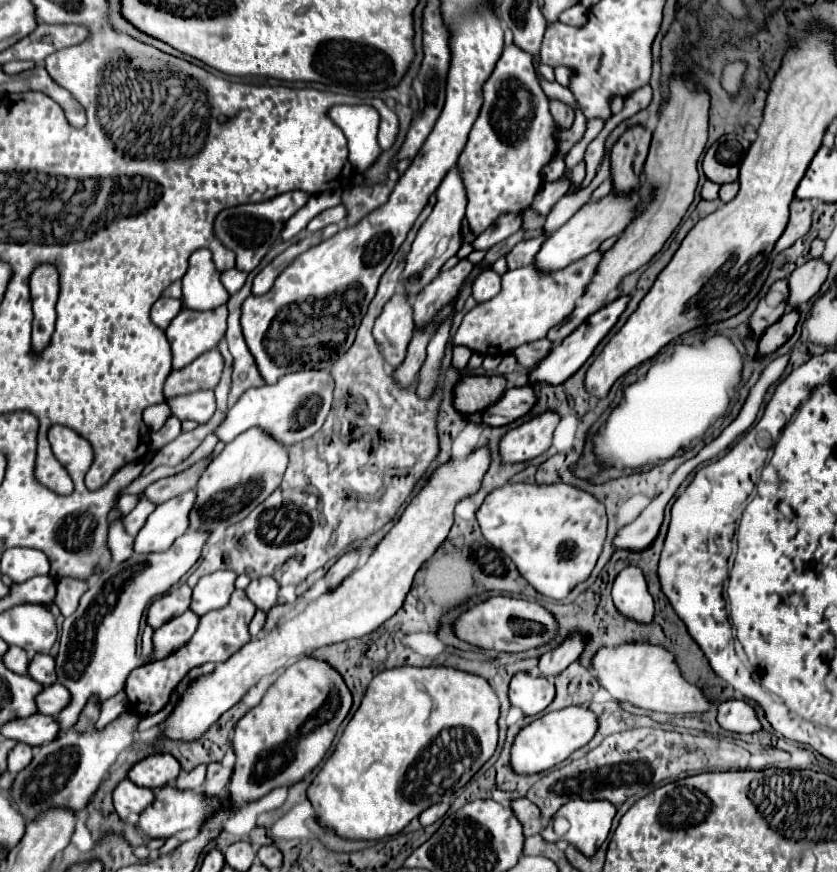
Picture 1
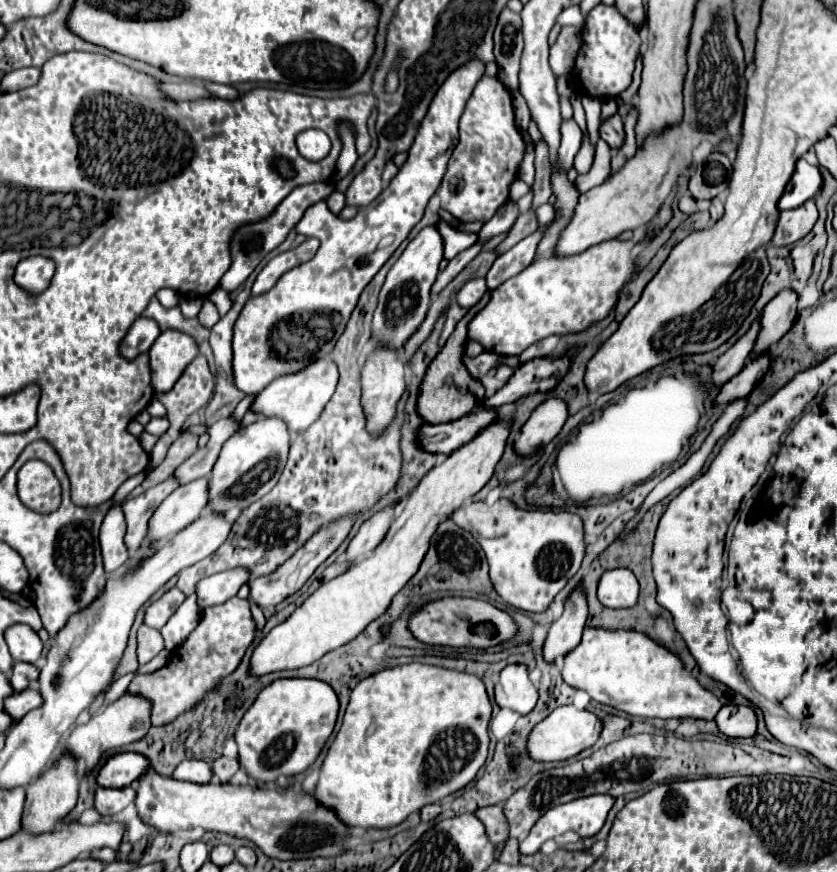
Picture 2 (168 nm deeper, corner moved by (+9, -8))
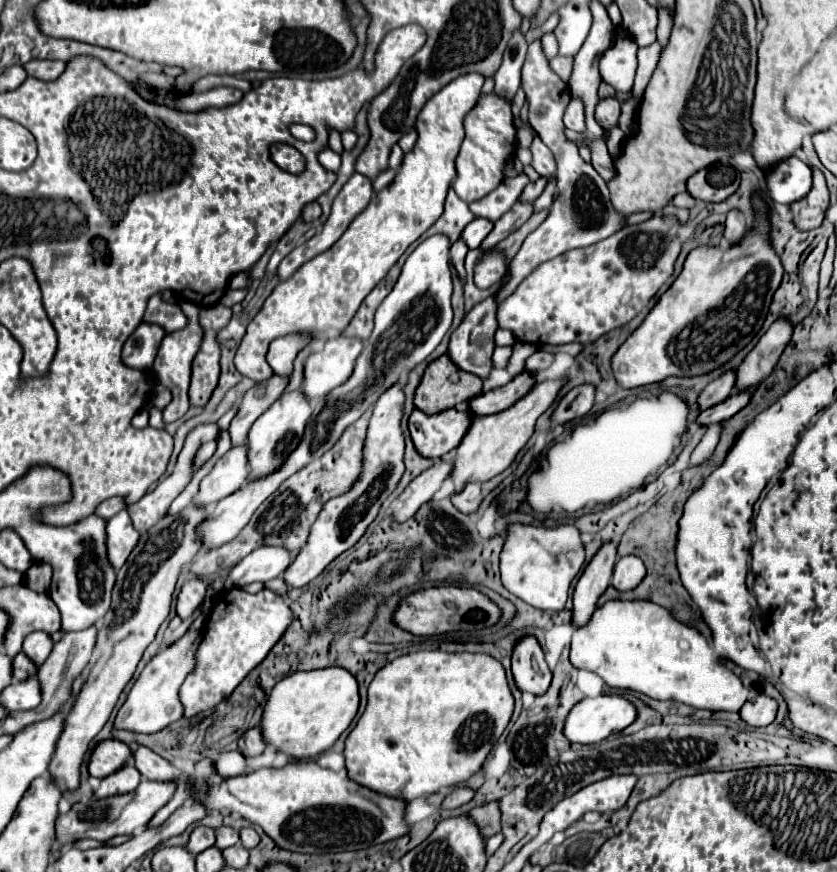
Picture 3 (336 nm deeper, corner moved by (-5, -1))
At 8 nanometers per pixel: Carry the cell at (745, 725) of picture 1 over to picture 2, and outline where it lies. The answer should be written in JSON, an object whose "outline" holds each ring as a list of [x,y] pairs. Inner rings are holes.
{"outline":[[[724,705],[716,715],[716,723],[728,737],[752,737],[756,733],[756,713],[746,705]]]}

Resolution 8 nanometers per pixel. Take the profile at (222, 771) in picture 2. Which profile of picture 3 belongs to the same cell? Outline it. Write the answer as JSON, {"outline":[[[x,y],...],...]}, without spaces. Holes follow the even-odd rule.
{"outline":[[[260,726],[248,730],[240,740],[238,740],[238,750],[246,756],[246,758],[254,758],[258,754],[262,754],[262,750],[266,748],[262,734],[260,734]]]}

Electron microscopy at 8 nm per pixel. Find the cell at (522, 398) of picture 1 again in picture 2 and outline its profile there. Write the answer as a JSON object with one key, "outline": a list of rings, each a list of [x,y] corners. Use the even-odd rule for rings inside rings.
{"outline":[[[476,409],[466,417],[460,417],[450,423],[440,423],[440,425],[428,425],[424,423],[418,429],[418,445],[426,453],[436,453],[436,455],[448,455],[456,451],[460,445],[472,441],[480,429],[490,425],[496,419],[494,409]]]}

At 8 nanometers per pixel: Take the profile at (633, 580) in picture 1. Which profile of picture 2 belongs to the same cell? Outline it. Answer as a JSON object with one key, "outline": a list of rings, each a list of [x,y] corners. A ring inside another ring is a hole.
{"outline":[[[610,569],[600,577],[598,599],[606,607],[634,607],[638,599],[638,581],[630,569]]]}

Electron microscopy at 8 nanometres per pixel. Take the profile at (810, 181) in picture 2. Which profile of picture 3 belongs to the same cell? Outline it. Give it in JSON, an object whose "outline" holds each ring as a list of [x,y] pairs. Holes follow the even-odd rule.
{"outline":[[[796,156],[780,162],[766,174],[766,188],[770,198],[780,204],[792,204],[802,200],[810,192],[812,166]]]}

